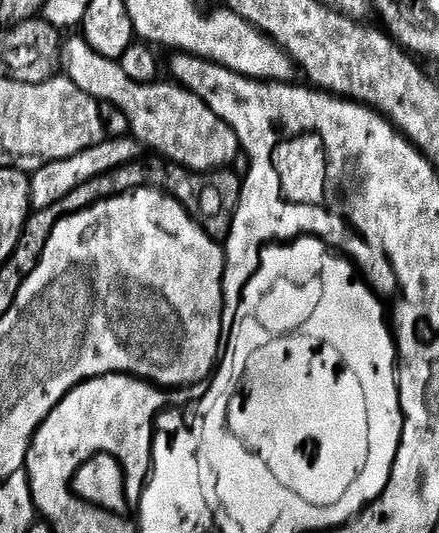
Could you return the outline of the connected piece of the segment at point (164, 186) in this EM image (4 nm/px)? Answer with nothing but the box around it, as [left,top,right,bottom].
[19,161,243,260]

